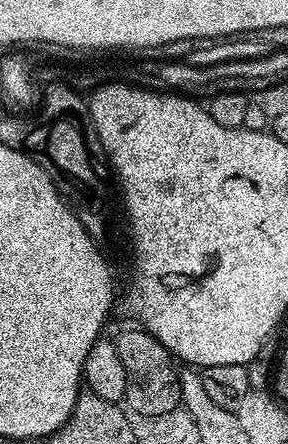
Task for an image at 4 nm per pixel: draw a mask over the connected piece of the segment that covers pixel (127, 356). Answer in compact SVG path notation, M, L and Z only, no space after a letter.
M145 329L138 330L123 331L113 339L117 353L121 356L121 365L125 365L126 406L132 407L137 413L149 415L169 413L181 403L176 360L165 349L165 345L161 345L161 341L154 339Z

